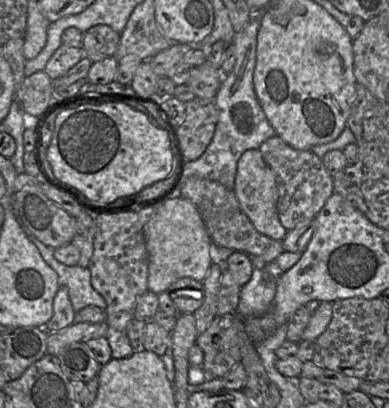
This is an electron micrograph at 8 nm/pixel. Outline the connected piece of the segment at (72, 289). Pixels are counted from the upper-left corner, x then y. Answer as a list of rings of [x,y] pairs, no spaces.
[[[31,233],[29,239],[37,246],[45,262],[56,271],[59,287],[65,286],[75,312],[88,305],[95,305],[105,310],[106,301],[91,285],[91,271],[80,265],[68,266],[54,257],[54,249],[43,244]]]

